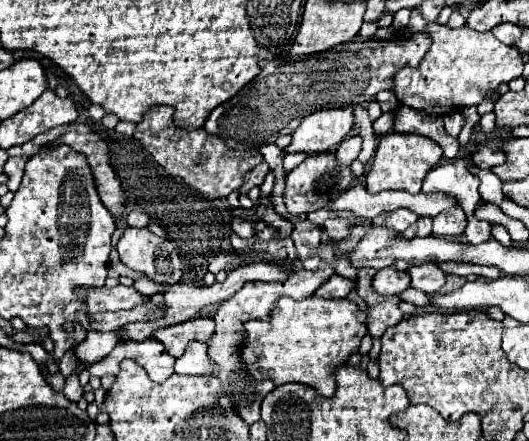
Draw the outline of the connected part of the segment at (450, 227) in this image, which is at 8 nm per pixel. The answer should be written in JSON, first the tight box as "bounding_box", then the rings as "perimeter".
{"bounding_box":[432,209,466,237],"perimeter":[[[448,209],[433,218],[432,234],[438,237],[454,237],[464,232],[466,215],[462,209]]]}

